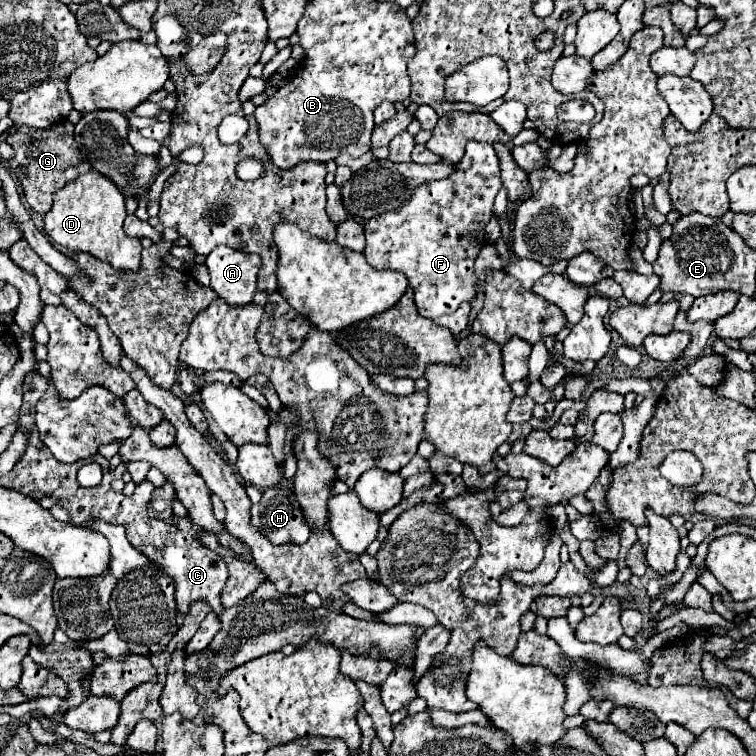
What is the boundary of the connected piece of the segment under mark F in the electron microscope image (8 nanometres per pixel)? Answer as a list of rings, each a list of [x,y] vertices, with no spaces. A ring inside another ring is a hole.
[[[470,141],[450,177],[424,183],[398,209],[384,211],[364,225],[366,261],[376,269],[404,273],[414,289],[414,303],[422,317],[436,319],[456,311],[478,293],[474,261],[482,245],[486,245],[484,227],[492,217],[494,197],[500,187],[500,163],[494,147]]]

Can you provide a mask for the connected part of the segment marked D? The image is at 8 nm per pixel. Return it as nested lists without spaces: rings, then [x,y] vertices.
[[[92,169],[78,177],[78,181],[72,181],[54,193],[54,205],[50,213],[44,215],[44,231],[54,243],[66,247],[70,253],[90,253],[96,259],[108,261],[116,269],[138,271],[142,245],[122,231],[124,217],[126,209],[122,193],[108,177]]]

